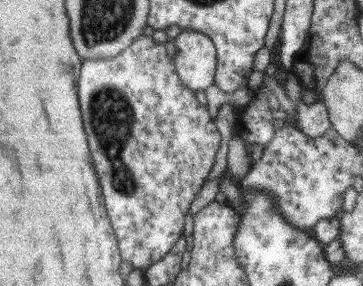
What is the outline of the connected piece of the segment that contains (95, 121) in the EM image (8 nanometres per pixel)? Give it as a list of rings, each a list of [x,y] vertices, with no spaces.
[[[141,35],[133,42],[133,46],[125,50],[118,57],[101,60],[87,60],[82,66],[81,82],[79,82],[79,94],[81,94],[81,108],[85,114],[85,130],[89,134],[89,144],[93,150],[93,160],[97,162],[97,174],[101,178],[101,188],[105,194],[105,204],[112,219],[112,225],[116,231],[116,237],[121,247],[121,257],[125,262],[130,263],[133,268],[145,270],[149,265],[160,261],[162,257],[172,248],[176,240],[181,236],[183,222],[185,222],[185,212],[199,192],[201,184],[205,182],[211,166],[213,166],[213,156],[219,148],[219,133],[215,122],[212,122],[207,114],[207,110],[193,98],[193,93],[189,87],[180,82],[179,77],[173,72],[173,62],[165,54],[165,46],[155,43],[150,36]]]

